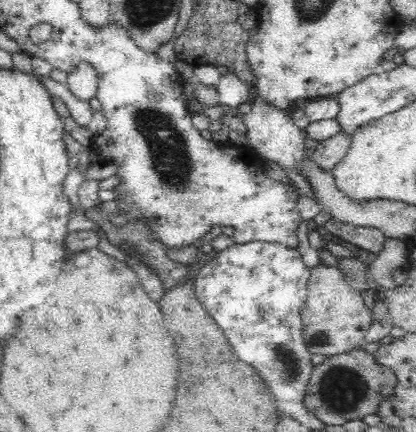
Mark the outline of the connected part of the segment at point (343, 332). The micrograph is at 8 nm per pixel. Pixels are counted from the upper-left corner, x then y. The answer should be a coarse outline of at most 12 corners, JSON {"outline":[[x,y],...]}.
{"outline":[[311,269],[301,307],[310,353],[337,356],[374,327],[340,269]]}

